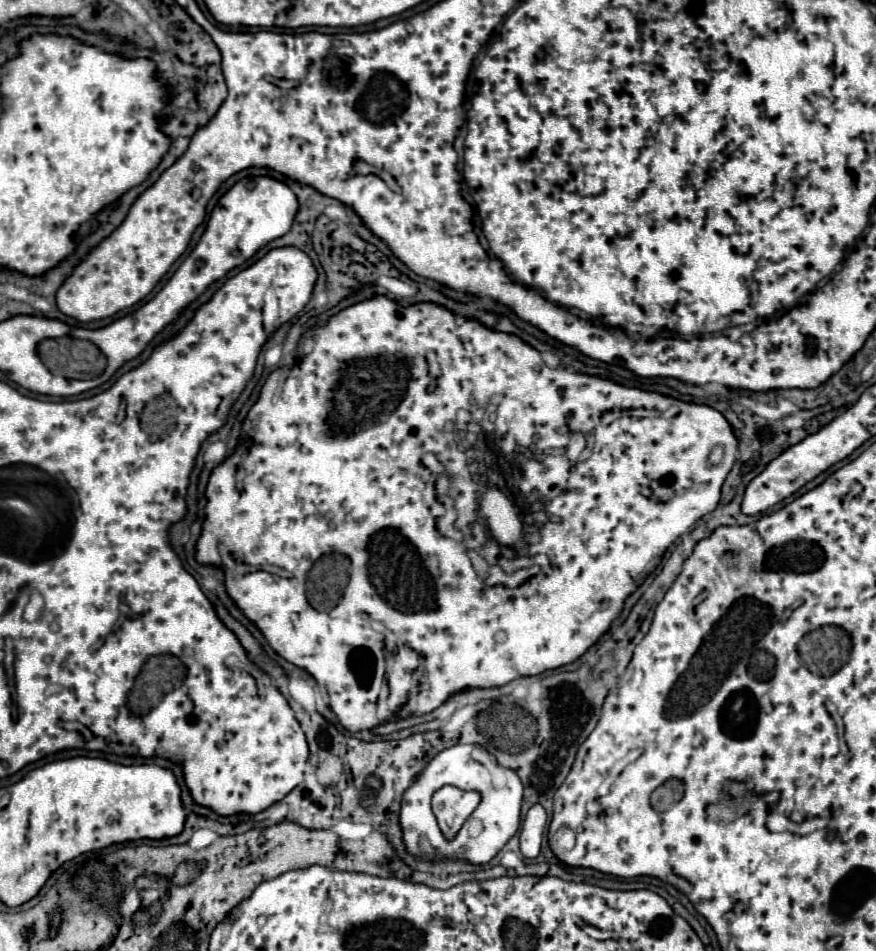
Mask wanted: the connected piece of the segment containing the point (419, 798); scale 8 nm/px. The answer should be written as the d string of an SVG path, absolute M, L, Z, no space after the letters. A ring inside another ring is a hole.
M454 745L438 753L426 769L416 777L412 787L402 797L400 825L404 833L404 845L408 853L418 859L462 859L474 865L484 865L496 857L496 853L510 839L510 789L516 789L516 773L508 767L502 767L494 755L490 755L480 745ZM444 785L454 785L464 791L478 791L482 795L480 805L462 825L456 839L448 841L434 813L430 811L430 797Z

